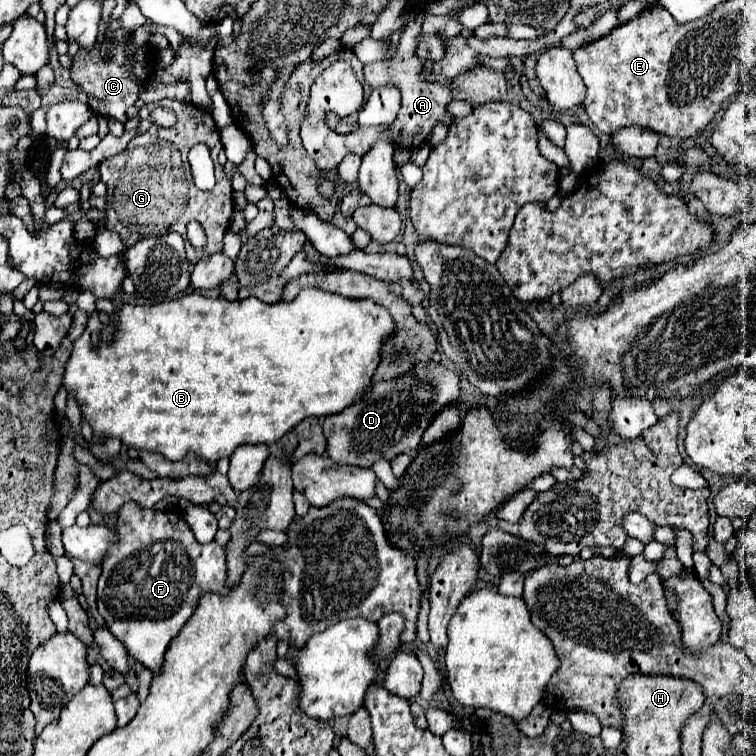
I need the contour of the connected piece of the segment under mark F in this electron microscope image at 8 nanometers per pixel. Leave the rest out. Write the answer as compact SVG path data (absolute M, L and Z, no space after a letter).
M134 502L120 508L118 514L118 542L108 552L102 562L102 574L98 578L98 612L106 620L106 628L126 646L128 654L142 662L152 672L158 672L164 664L164 652L170 640L180 632L180 628L194 614L200 598L210 590L220 594L226 580L226 550L218 542L198 544L188 524L180 520L178 510L174 512L154 512L142 510Z

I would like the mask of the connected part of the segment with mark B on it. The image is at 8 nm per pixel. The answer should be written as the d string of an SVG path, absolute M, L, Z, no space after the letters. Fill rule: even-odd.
M304 288L292 302L280 300L276 304L266 304L254 296L246 300L228 302L224 298L206 298L200 294L182 296L178 300L154 304L154 306L126 304L122 306L118 314L118 332L112 344L106 344L98 338L100 328L102 328L100 320L92 316L88 320L86 332L76 342L73 342L72 356L66 364L64 380L62 380L64 388L78 398L82 414L90 422L94 434L102 438L120 438L124 446L134 446L136 450L158 452L168 460L180 460L186 456L188 450L192 450L194 454L206 458L212 464L216 464L220 458L230 456L236 450L236 446L242 446L242 444L276 444L286 432L290 432L304 418L340 414L368 388L368 382L372 382L372 374L376 366L380 364L380 346L384 344L384 338L388 338L388 334L392 334L394 330L392 316L388 314L388 310L374 304L372 300L348 300L344 296L336 296L324 290L316 290L316 288ZM92 342L98 342L96 350L92 350Z

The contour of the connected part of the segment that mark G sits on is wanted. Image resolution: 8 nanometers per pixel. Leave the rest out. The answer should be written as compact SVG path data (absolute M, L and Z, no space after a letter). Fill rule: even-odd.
M160 102L168 104L176 112L176 124L172 128L158 128L150 120L151 112L156 106L144 106L139 110L142 134L136 136L128 148L112 158L106 158L100 164L100 180L106 186L112 186L112 200L107 200L105 214L108 218L108 230L118 232L126 246L136 244L142 238L158 236L166 232L186 234L186 222L196 220L206 230L206 250L220 252L222 238L228 230L230 216L234 210L232 188L218 162L220 132L208 110L198 110L192 104L184 102ZM214 142L214 144L210 144ZM194 144L206 144L210 148L212 160L216 164L216 186L214 190L201 191L192 183L190 168L186 174L187 155ZM216 146L216 148L214 148Z

